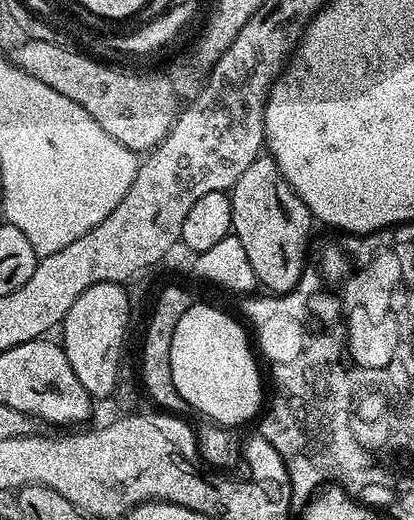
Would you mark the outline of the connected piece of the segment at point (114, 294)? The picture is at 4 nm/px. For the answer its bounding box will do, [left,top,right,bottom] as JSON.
[62,282,132,400]

